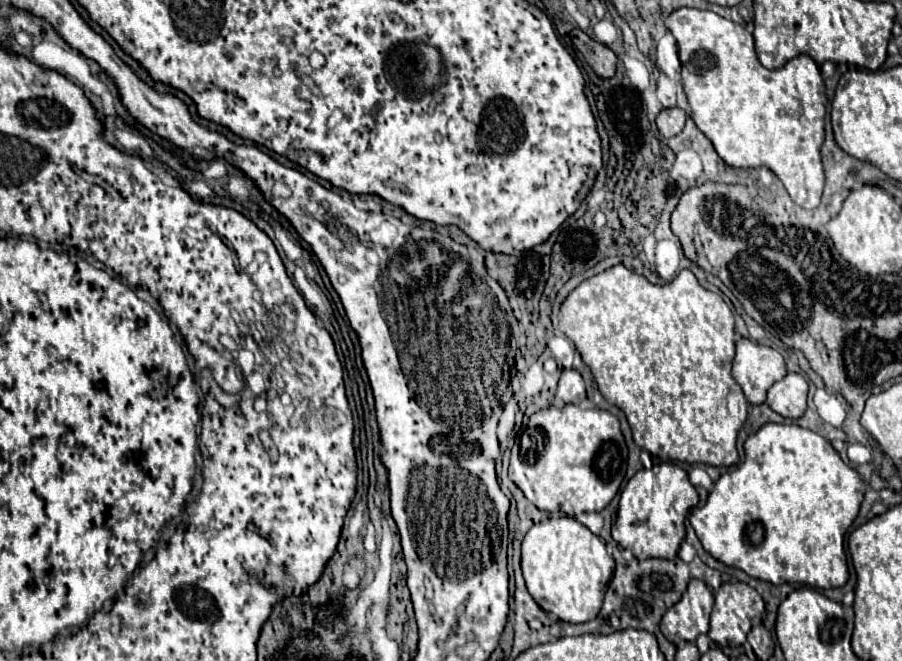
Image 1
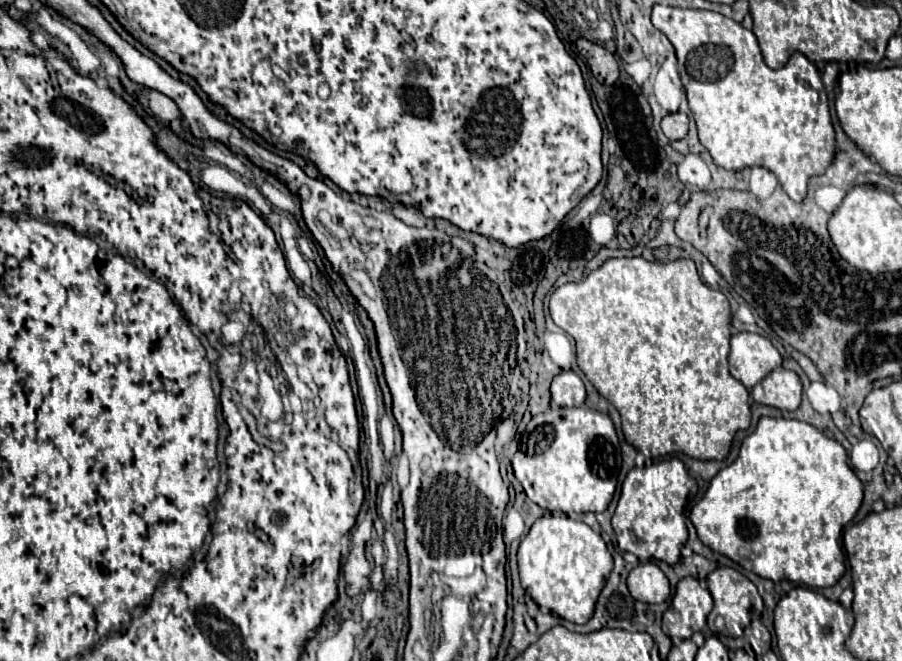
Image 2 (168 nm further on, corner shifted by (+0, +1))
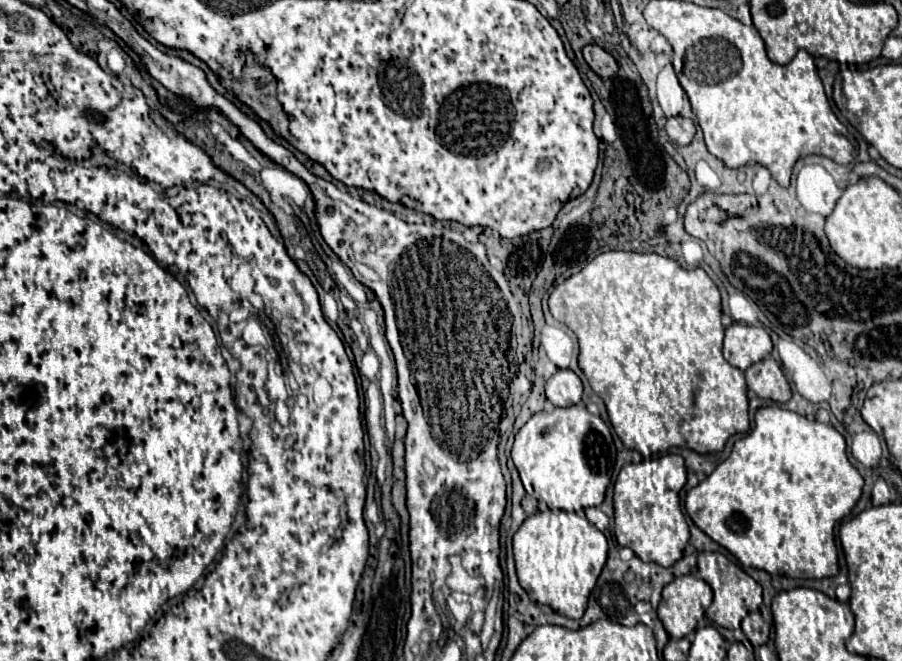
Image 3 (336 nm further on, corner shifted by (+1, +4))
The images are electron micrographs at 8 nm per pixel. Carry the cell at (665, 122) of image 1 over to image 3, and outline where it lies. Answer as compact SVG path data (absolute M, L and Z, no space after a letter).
M670 117L666 121L666 133L670 137L670 141L678 143L678 145L688 145L696 133L694 129L694 121L686 119L686 117Z

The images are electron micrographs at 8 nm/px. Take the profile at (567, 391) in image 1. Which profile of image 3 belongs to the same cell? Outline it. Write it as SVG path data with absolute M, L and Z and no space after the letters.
M570 369L556 371L546 383L546 397L554 407L570 407L582 399L582 381Z

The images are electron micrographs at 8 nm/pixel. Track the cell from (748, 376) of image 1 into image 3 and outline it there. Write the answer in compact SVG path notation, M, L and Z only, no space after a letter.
M732 323L726 327L724 337L724 359L740 369L746 371L752 363L760 363L772 351L772 339L762 327L740 325Z

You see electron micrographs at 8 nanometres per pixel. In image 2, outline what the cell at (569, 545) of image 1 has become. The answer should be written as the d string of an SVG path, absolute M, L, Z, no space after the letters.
M545 514L533 522L529 534L519 544L517 560L519 560L521 584L525 586L525 592L539 606L549 608L551 612L575 624L585 624L593 616L595 600L599 592L603 590L607 576L613 570L613 556L607 550L603 538L593 528L589 528L585 522L571 520L569 516L557 516L557 514Z

